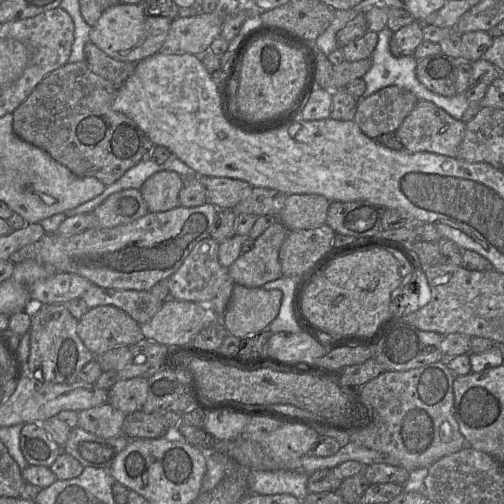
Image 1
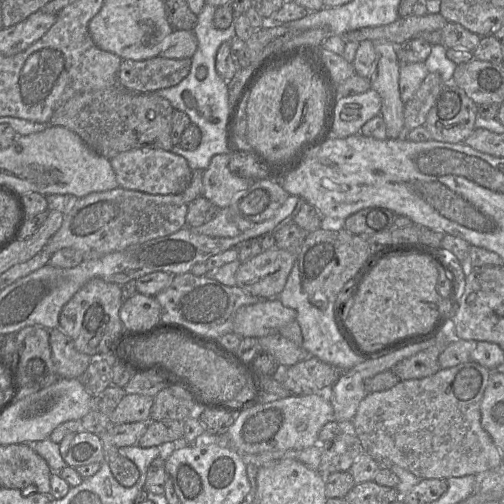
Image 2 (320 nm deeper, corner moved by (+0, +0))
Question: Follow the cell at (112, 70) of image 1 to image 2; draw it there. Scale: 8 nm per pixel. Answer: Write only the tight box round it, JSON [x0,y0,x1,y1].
[118,55,190,93]

